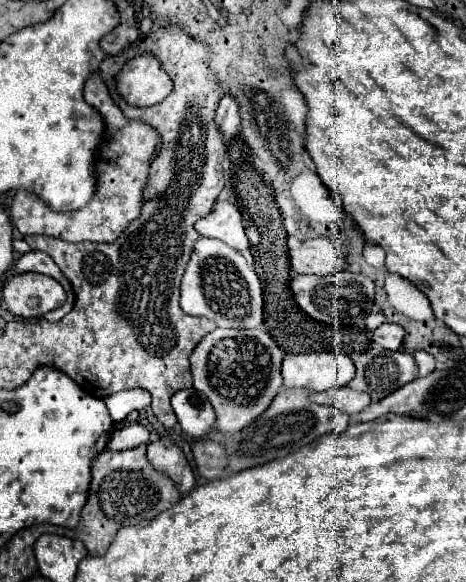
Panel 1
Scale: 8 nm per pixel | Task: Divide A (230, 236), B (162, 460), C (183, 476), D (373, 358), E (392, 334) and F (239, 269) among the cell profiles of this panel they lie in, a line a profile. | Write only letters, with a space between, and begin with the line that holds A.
A
B C
D
E
F

